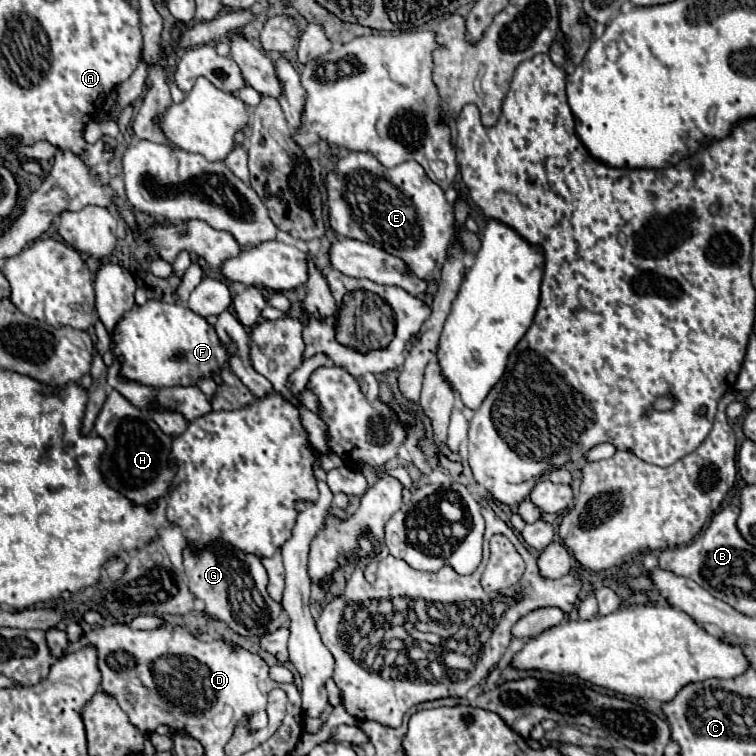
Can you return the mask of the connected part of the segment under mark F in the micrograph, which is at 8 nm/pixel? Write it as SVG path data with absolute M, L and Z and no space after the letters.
M147 301L143 307L135 305L131 313L119 321L113 343L113 353L123 357L121 375L153 387L195 385L197 379L217 375L229 361L227 345L203 317L183 305L163 301Z

